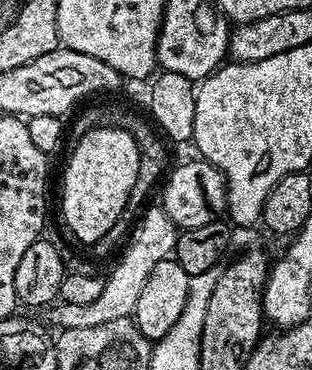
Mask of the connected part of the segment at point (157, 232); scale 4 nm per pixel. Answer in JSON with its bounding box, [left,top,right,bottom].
[46,206,179,329]

